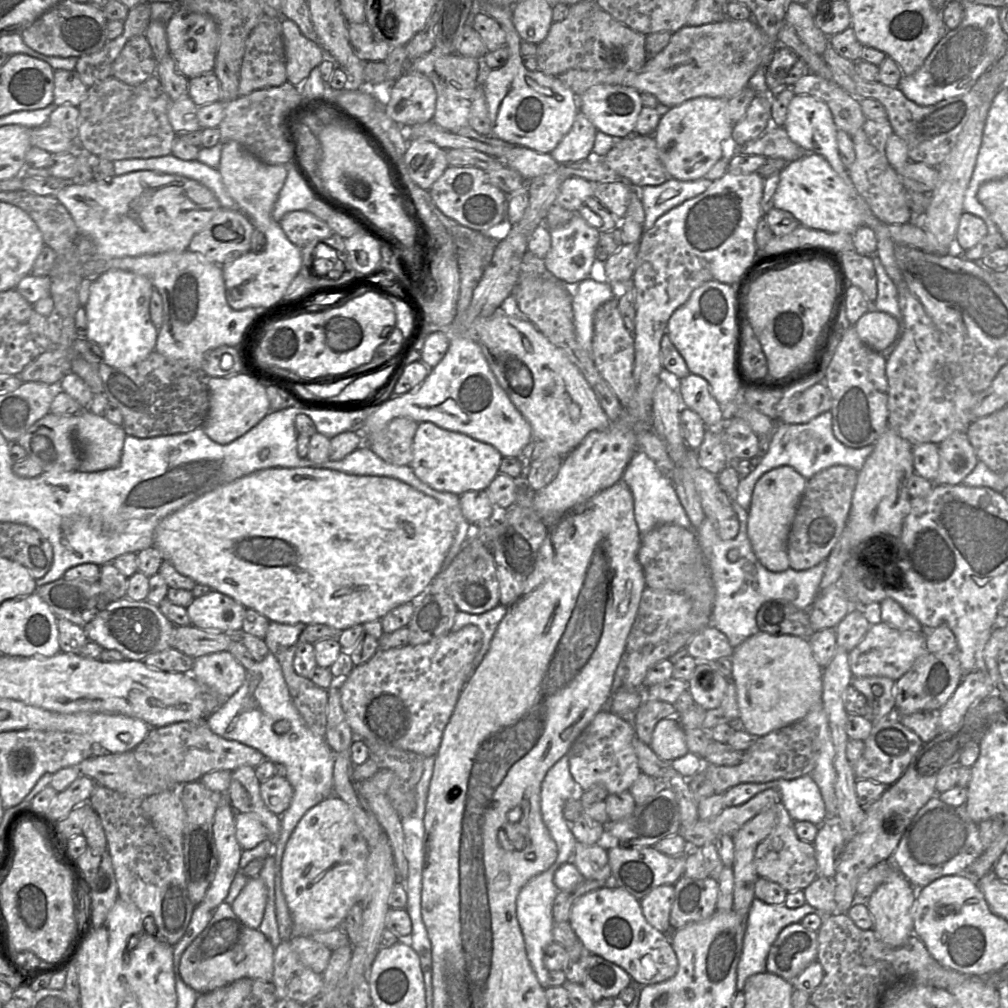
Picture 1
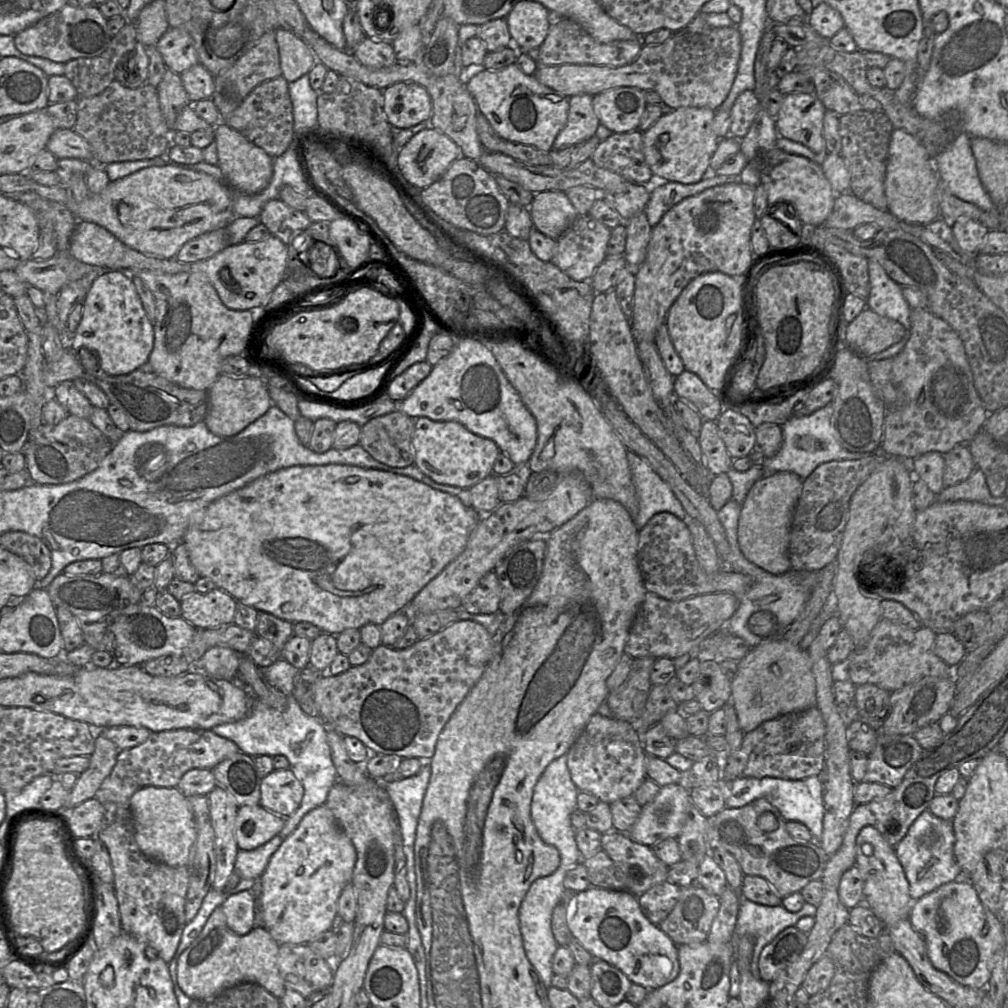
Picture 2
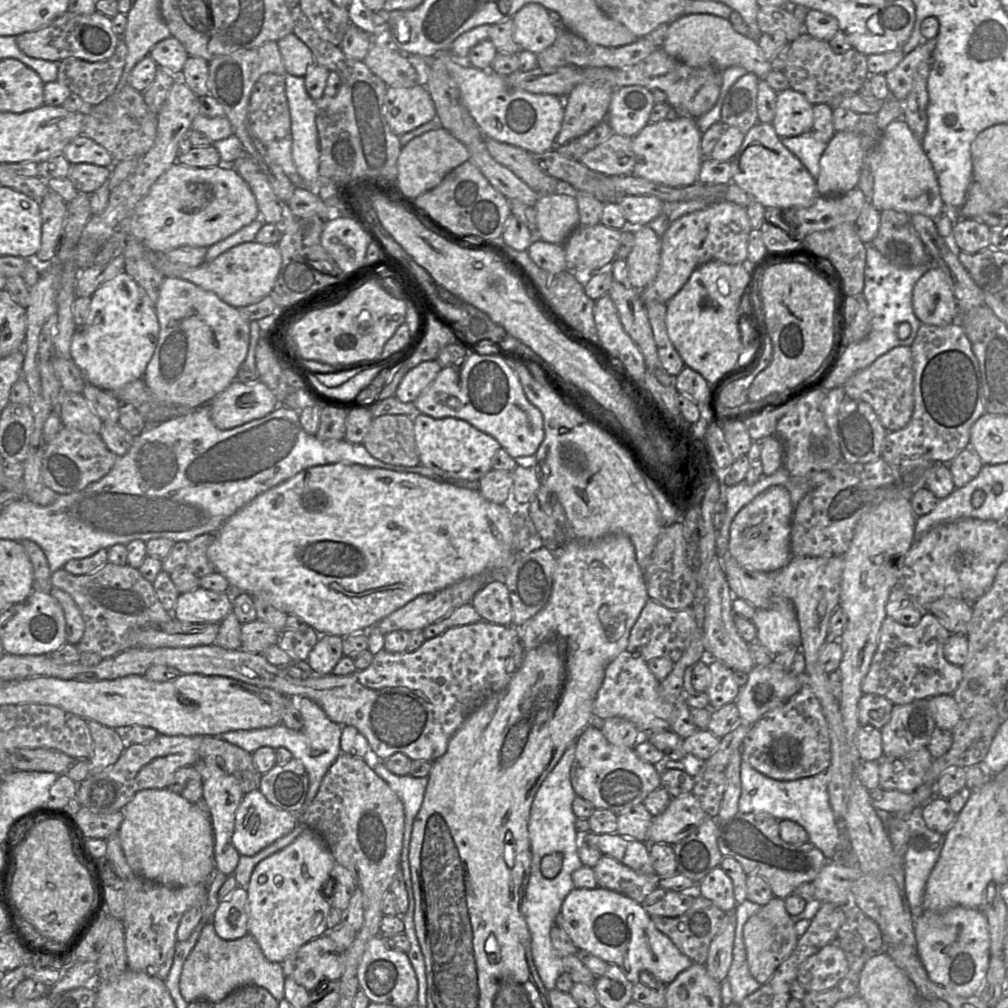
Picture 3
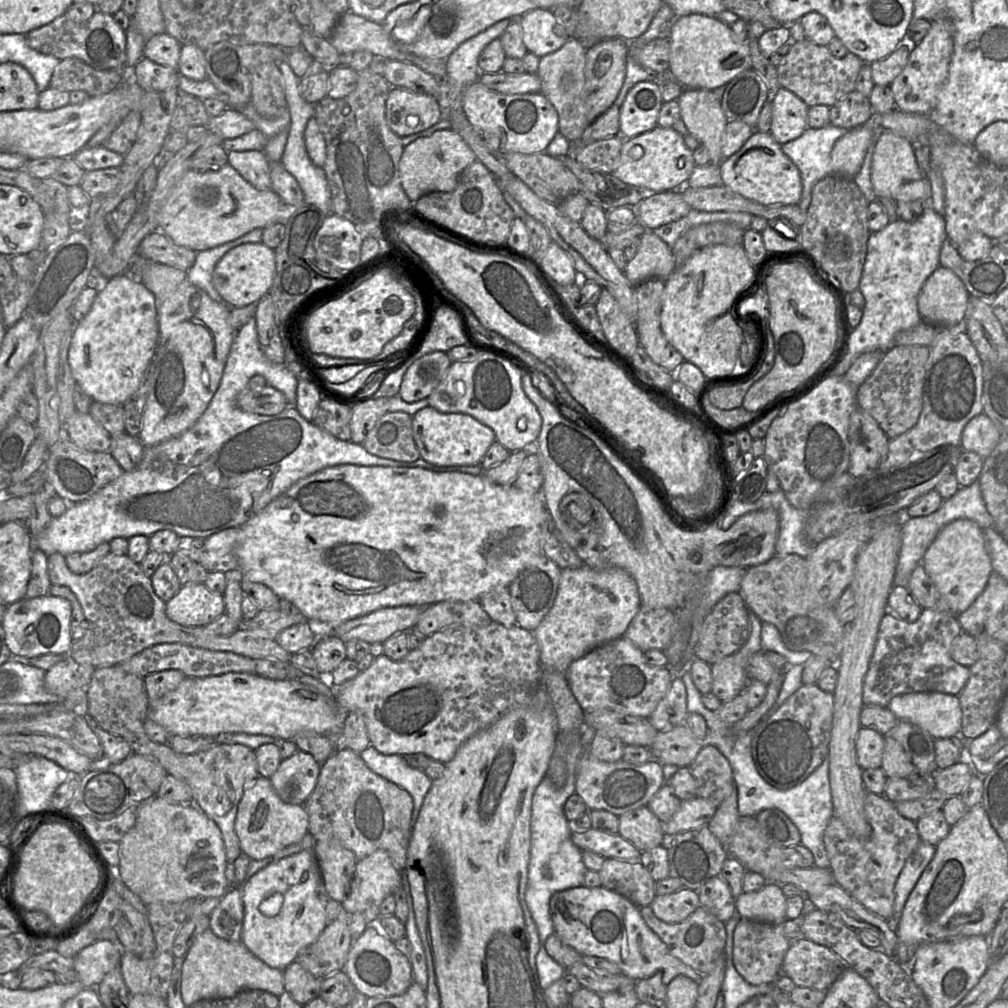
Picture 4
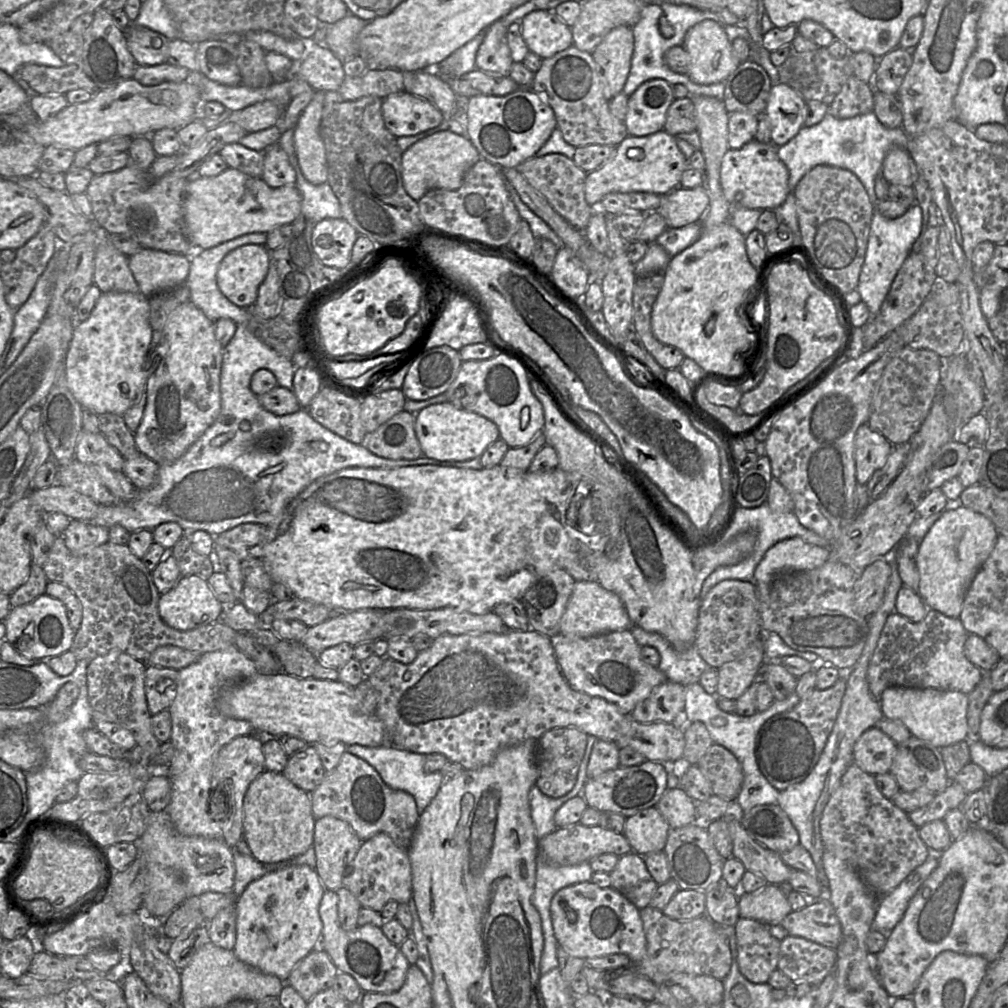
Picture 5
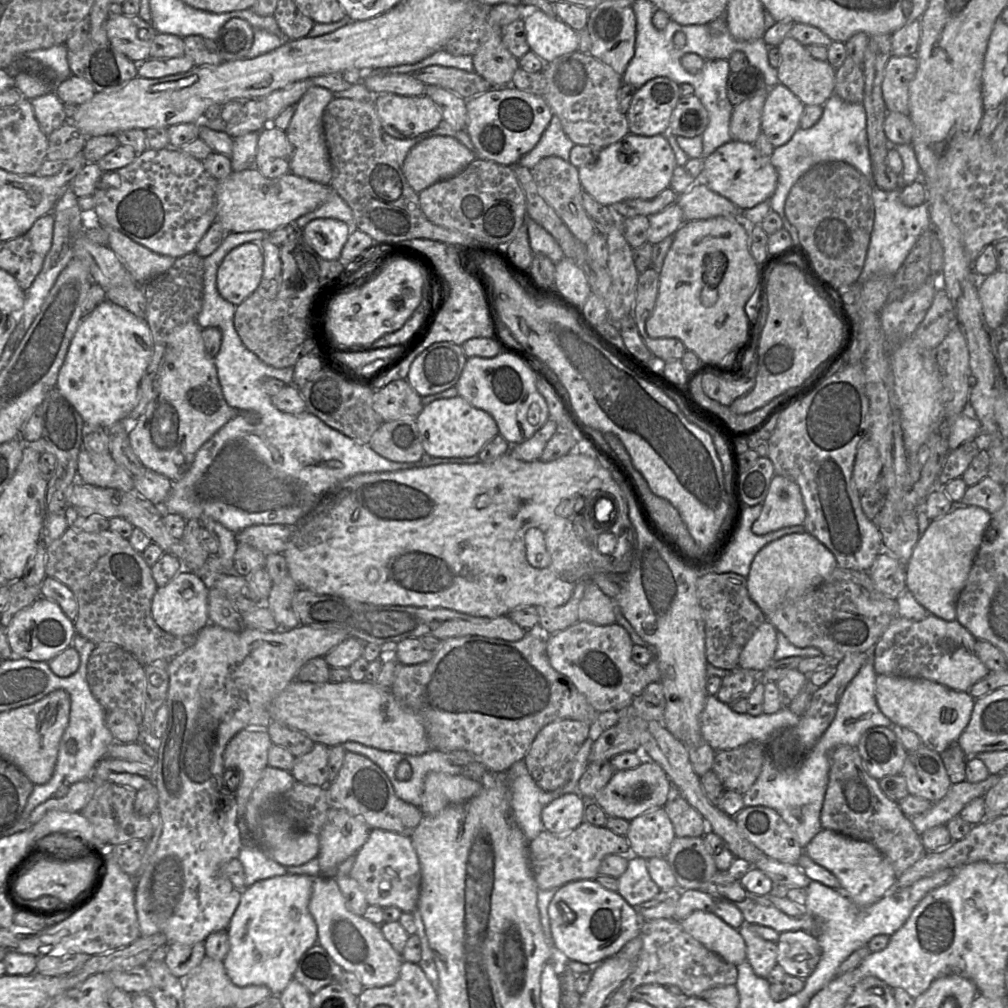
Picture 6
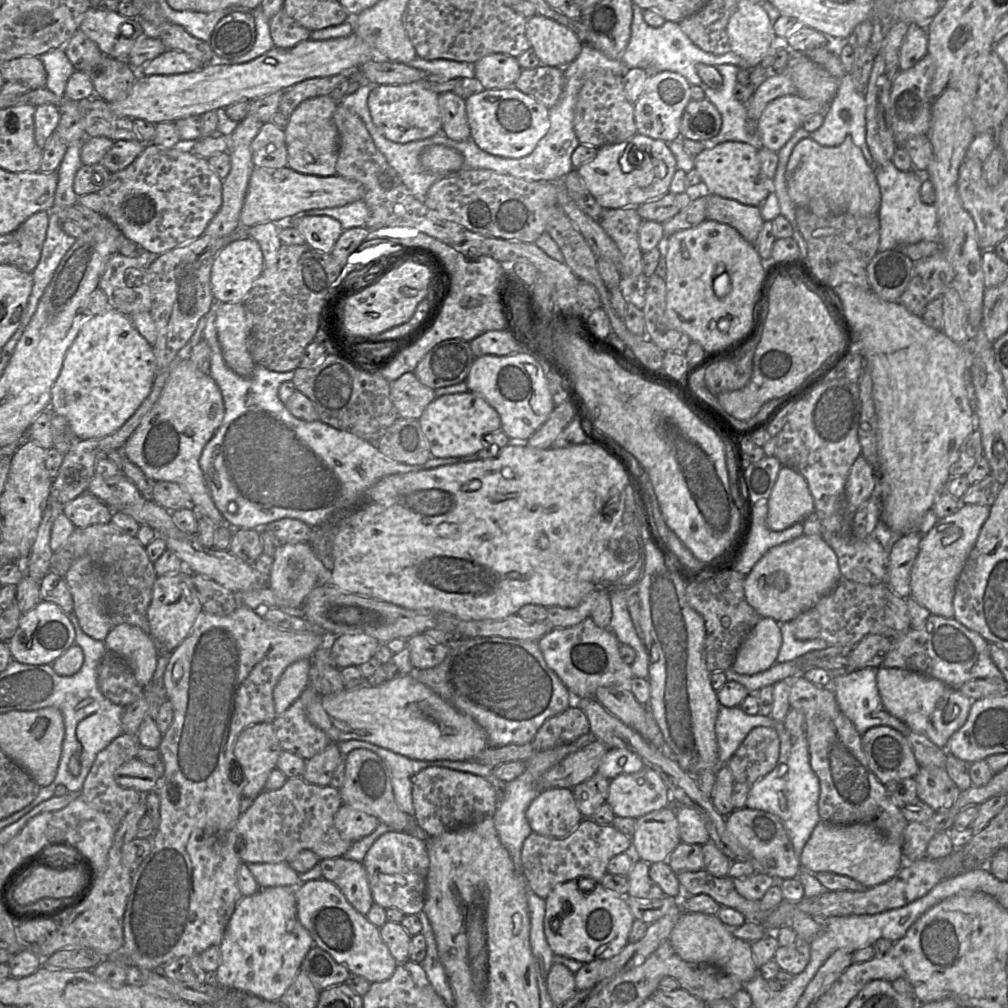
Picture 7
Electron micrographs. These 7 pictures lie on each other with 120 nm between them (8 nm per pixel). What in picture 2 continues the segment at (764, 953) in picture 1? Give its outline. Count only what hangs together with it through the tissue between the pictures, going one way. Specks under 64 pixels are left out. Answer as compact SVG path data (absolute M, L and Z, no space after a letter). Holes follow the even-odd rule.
M741 897L731 941L733 961L738 961L739 937L753 936L755 938L755 946L750 971L754 978L760 979L758 960L763 948L780 932L790 926L795 926L800 918L805 916L815 917L816 912L817 906L807 902L798 912L790 912L782 905L766 906Z

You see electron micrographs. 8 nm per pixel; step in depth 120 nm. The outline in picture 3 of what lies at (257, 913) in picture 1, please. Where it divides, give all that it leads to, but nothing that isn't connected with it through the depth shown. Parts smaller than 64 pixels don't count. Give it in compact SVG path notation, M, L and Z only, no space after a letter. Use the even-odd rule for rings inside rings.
M238 885L228 898L219 903L213 915L216 934L224 940L237 940L248 933L248 894L245 888Z

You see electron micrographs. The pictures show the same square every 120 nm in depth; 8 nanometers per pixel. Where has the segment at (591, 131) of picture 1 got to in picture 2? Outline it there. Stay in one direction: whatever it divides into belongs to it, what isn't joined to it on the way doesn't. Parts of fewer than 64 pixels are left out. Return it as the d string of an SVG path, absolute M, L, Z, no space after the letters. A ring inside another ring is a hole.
M588 94L569 98L567 123L557 135L553 149L565 149L595 136L600 121L594 111L593 98Z

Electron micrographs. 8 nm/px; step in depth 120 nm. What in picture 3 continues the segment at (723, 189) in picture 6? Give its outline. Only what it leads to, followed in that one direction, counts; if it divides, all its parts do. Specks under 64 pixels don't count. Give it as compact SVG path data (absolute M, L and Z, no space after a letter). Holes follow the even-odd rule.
M757 122L745 133L732 164L732 182L754 201L770 210L799 209L811 206L819 195L816 179L802 162L791 153L775 132L772 123Z

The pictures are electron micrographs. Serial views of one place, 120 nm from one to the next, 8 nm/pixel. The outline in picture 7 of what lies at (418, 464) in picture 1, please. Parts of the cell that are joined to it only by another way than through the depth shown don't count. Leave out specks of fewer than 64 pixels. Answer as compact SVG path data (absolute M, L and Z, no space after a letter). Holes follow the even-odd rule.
M469 391L436 397L418 421L434 458L477 454L483 447L483 437L501 427L498 413L481 395Z

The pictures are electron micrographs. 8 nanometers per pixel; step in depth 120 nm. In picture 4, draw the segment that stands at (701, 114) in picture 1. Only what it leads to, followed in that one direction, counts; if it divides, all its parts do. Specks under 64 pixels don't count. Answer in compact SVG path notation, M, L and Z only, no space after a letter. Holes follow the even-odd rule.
M657 126L633 138L624 139L618 167L612 175L644 192L657 193L689 187L688 179L695 166L693 151L686 146L684 136L673 127Z

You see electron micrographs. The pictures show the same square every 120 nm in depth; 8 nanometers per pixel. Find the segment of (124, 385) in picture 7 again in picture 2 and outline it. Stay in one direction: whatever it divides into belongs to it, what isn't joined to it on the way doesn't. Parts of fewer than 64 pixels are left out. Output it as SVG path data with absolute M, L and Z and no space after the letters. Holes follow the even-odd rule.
M107 270L92 284L83 302L82 319L67 341L67 347L77 354L81 348L93 351L99 358L101 369L108 375L126 375L148 361L154 346L154 323L148 318L129 272Z

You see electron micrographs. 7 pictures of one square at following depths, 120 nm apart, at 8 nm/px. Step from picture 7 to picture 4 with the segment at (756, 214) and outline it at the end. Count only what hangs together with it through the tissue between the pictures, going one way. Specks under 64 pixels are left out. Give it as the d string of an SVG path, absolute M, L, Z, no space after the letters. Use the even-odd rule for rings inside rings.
M677 190L646 193L645 197L633 208L636 212L636 223L646 230L654 230L676 221L692 209Z

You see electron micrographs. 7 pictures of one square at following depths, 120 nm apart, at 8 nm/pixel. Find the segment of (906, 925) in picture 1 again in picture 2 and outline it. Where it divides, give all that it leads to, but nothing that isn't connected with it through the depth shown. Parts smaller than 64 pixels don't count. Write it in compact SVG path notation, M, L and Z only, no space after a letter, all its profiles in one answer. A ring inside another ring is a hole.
M873 826L863 827L856 838L855 866L860 870L864 881L864 904L880 919L885 927L909 918L913 900L910 896L909 883L895 848Z

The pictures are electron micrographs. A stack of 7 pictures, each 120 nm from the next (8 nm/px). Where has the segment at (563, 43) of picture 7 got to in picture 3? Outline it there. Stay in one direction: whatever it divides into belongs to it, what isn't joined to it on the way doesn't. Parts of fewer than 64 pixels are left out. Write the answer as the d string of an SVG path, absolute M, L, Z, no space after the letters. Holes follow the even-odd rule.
M526 4L512 17L512 21L513 38L521 50L538 54L552 46L557 38L558 29L541 4Z

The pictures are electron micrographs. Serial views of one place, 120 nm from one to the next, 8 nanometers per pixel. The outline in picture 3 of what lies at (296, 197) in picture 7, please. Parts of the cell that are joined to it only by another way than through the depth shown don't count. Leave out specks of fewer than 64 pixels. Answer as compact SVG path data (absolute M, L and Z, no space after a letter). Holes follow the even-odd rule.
M177 162L157 179L132 214L118 224L118 230L133 235L149 252L163 256L181 246L209 247L259 217L254 194L231 165L194 168Z

